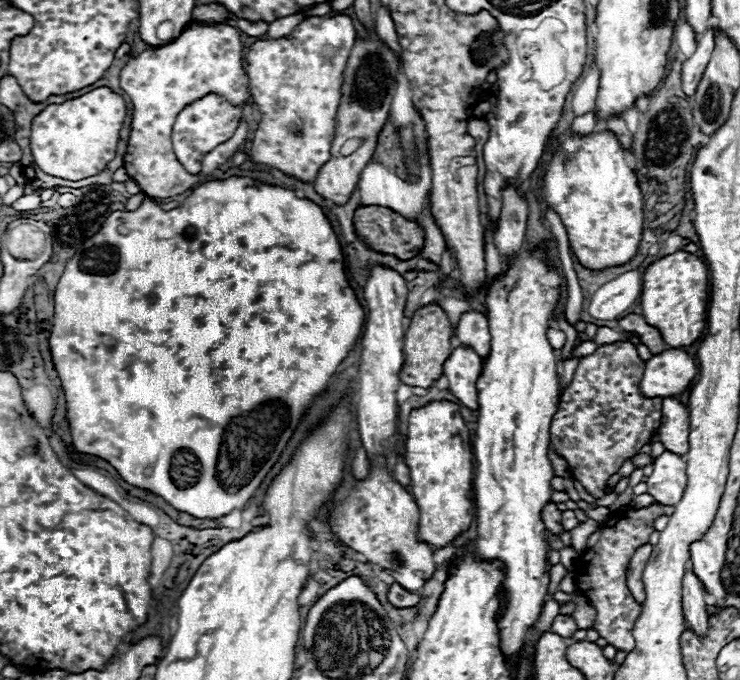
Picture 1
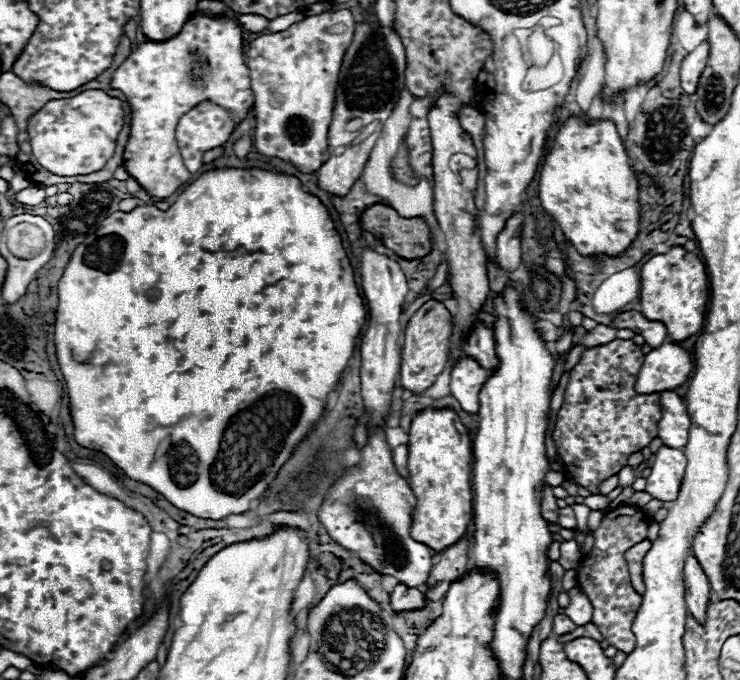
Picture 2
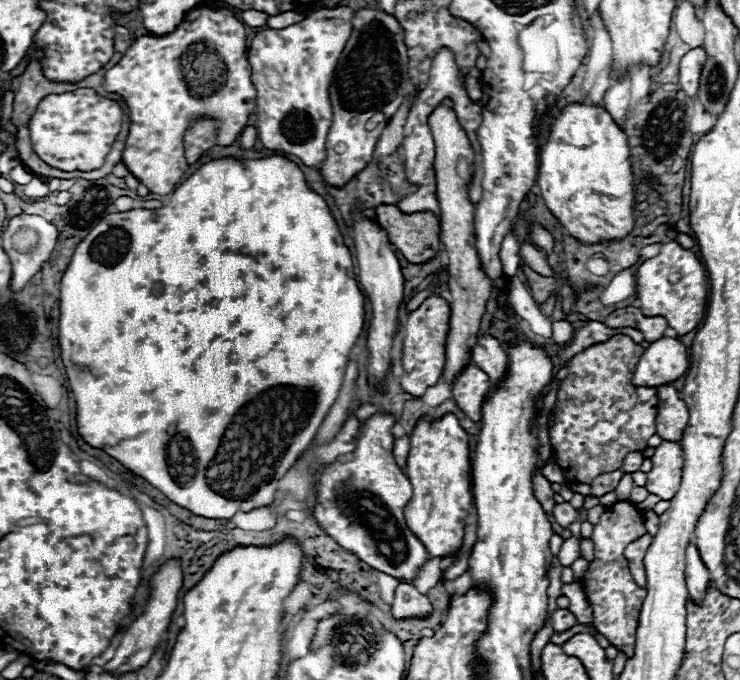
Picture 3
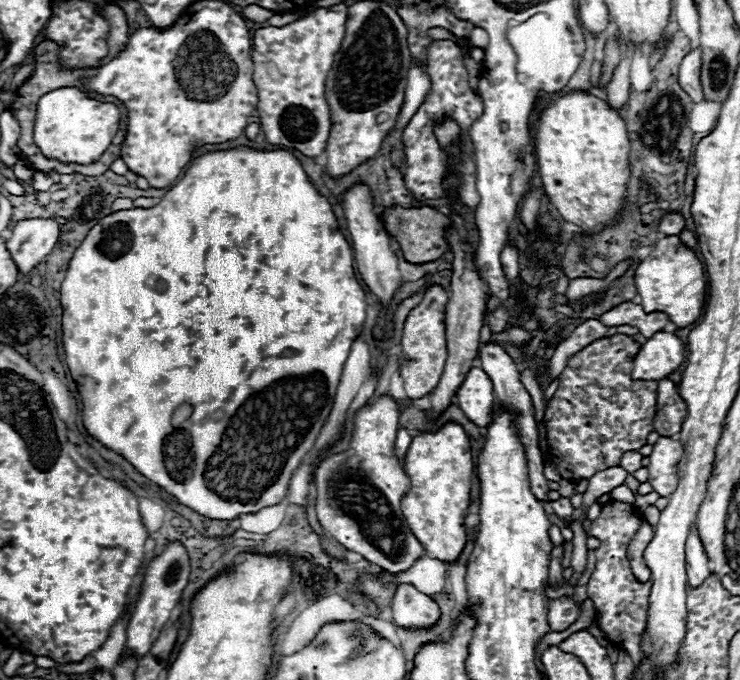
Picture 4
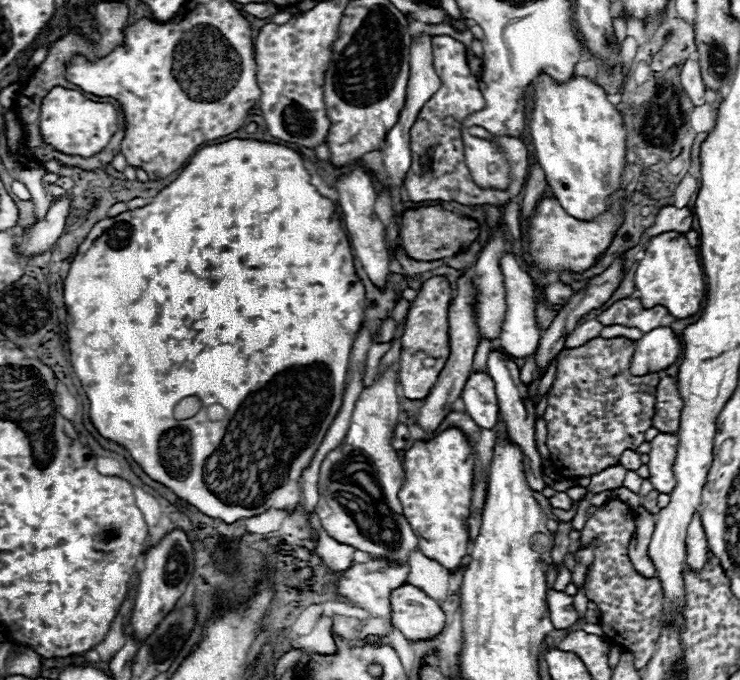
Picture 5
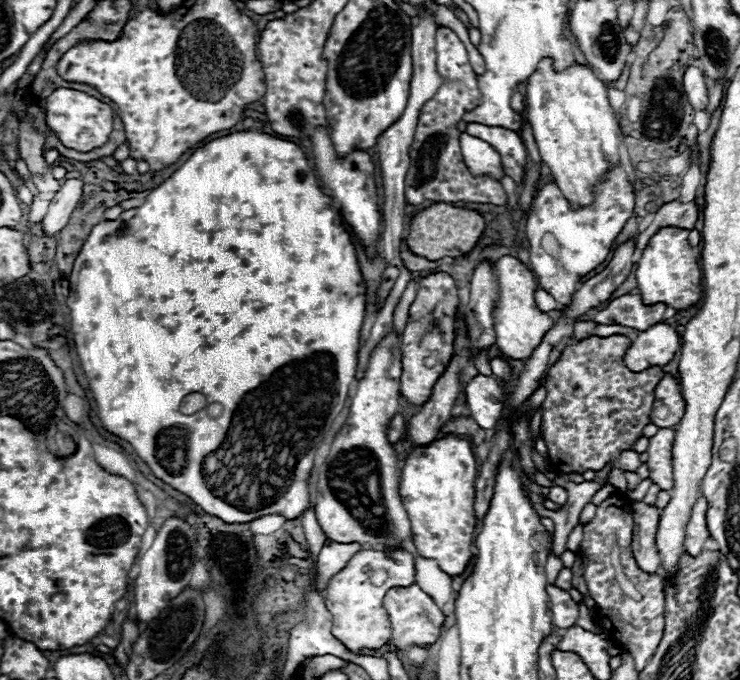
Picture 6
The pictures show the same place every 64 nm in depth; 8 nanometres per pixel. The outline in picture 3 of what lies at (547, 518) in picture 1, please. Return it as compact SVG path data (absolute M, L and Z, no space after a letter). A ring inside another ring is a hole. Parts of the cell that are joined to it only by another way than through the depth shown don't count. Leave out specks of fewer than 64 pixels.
M536 470L534 472L534 476L532 476L532 488L534 488L534 496L540 500L540 504L542 504L542 508L546 510L546 514L552 514L552 508L554 508L554 492L552 492L552 488L550 488L550 482L540 474L540 470Z

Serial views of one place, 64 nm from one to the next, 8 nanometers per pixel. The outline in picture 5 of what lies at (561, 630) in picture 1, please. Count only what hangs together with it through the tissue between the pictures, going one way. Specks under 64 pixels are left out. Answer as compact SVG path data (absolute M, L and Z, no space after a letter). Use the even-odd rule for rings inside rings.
M550 590L548 592L548 610L550 610L550 620L552 620L554 628L558 628L558 630L570 628L574 622L578 622L574 598L568 596L566 592Z

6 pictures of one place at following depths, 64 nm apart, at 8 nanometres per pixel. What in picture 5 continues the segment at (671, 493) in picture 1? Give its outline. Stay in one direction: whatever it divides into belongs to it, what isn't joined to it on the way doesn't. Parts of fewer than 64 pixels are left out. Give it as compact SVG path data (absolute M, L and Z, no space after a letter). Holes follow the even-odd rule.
M660 432L650 442L650 482L662 494L670 494L676 486L676 478L672 472L674 458L676 458L676 444L678 438L668 432Z

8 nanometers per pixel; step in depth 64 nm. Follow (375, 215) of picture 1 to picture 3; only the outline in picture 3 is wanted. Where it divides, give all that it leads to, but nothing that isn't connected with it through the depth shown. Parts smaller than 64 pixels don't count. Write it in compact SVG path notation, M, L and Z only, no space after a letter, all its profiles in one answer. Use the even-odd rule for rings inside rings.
M380 204L376 206L376 222L388 232L390 242L398 248L398 252L402 252L402 256L408 262L414 262L414 264L428 262L440 252L440 218L432 212L404 214L394 204Z

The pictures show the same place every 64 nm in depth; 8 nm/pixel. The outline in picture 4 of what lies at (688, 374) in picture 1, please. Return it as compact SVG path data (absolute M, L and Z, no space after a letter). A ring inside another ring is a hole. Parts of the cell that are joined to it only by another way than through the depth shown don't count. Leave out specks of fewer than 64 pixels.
M656 332L650 336L634 358L634 380L662 380L668 378L684 362L684 344L676 334Z

